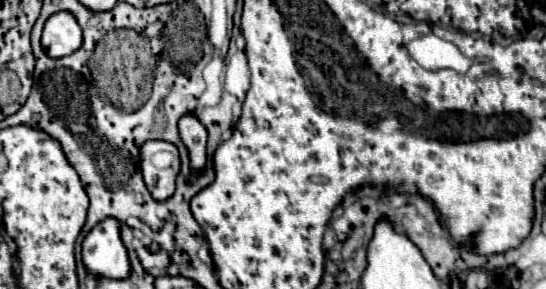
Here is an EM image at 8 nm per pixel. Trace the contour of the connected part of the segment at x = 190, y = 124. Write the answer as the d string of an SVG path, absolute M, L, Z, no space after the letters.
M185 115L179 121L179 133L189 149L189 161L191 161L191 175L199 177L205 169L207 157L205 157L205 147L207 147L207 129L199 123L195 115Z

